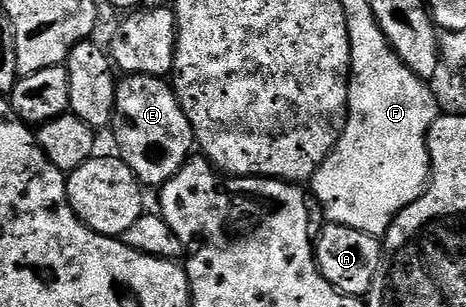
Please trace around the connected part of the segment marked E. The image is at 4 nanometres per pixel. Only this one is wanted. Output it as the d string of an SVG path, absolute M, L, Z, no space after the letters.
M126 75L118 81L113 129L121 160L126 162L127 167L146 187L168 184L192 156L196 145L194 132L184 115L181 103L178 102L177 93L161 77Z

